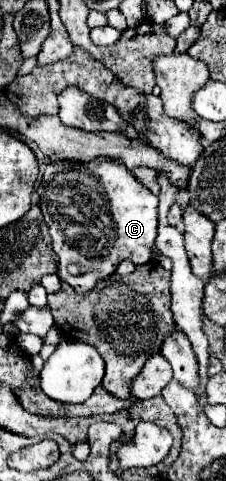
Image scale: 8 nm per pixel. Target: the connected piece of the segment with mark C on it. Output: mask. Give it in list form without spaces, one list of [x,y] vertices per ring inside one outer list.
[[[105,158],[87,164],[67,160],[51,162],[43,172],[37,198],[43,218],[49,226],[53,250],[57,254],[57,274],[63,282],[71,284],[77,294],[91,292],[93,286],[99,280],[111,276],[123,260],[131,260],[135,264],[147,264],[151,260],[151,248],[157,238],[159,198],[141,182],[137,182],[135,176],[123,166],[123,162],[111,162]]]

